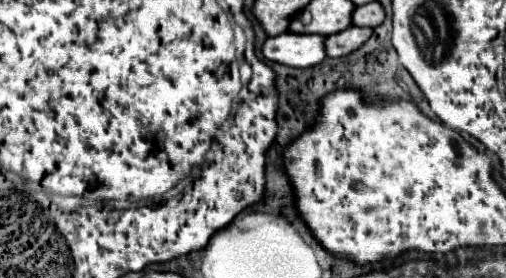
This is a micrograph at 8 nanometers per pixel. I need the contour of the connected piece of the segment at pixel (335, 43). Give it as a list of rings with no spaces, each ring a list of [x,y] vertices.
[[[348,27],[342,33],[334,33],[326,37],[326,53],[328,57],[342,57],[350,51],[356,51],[370,39],[370,33],[374,33],[370,27]]]

